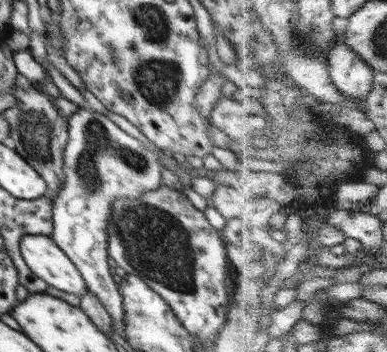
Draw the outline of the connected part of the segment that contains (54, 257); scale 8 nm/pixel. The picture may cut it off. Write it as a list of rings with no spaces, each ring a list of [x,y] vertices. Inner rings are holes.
[[[23,236],[20,254],[33,274],[47,282],[49,286],[79,297],[88,293],[87,285],[75,264],[50,237]]]

